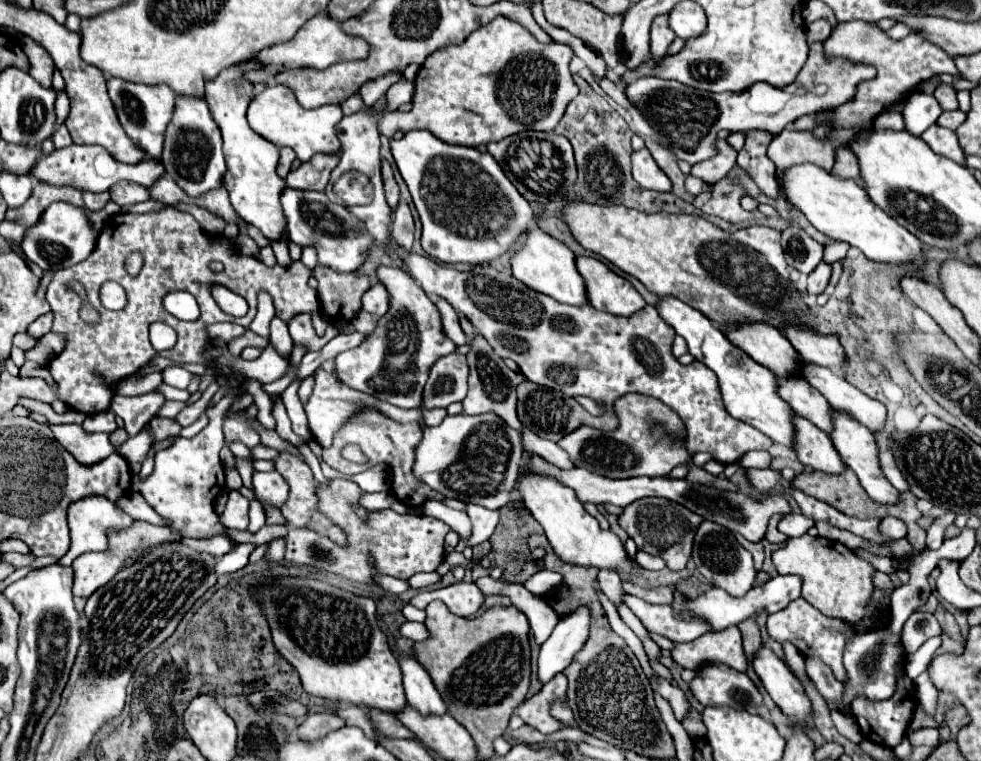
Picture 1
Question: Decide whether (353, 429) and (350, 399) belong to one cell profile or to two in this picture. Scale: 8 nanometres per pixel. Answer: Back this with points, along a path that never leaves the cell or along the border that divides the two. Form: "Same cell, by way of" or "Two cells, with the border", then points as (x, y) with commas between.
Two cells, with the border (332, 447), (333, 437), (344, 425), (344, 422), (347, 422), (351, 417), (355, 417), (360, 410), (379, 410)

